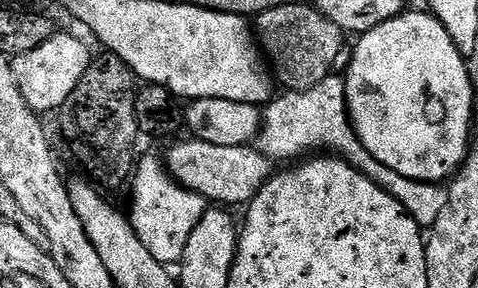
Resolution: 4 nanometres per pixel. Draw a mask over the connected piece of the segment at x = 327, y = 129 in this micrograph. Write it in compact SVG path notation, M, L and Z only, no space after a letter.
M331 75L319 83L318 85L314 85L310 89L304 89L301 91L286 91L283 92L283 97L277 101L277 99L271 100L269 104L265 106L264 109L264 124L261 126L260 129L260 142L262 141L262 145L260 144L260 149L263 154L267 158L275 159L274 157L279 157L280 160L286 161L289 159L289 157L294 157L297 155L297 153L306 153L309 151L309 149L318 149L314 151L333 151L335 154L341 155L345 160L349 161L351 165L354 166L354 168L359 169L360 172L362 172L365 177L370 178L370 180L375 181L375 183L382 188L382 190L385 191L388 195L392 195L395 197L397 201L400 202L402 206L406 209L406 212L410 213L412 215L412 219L419 227L432 227L436 223L436 219L440 215L440 211L443 209L443 207L446 205L446 198L448 196L447 190L445 188L439 187L437 184L434 183L427 183L424 181L413 181L412 179L408 179L404 175L400 175L396 171L392 171L387 165L384 163L380 163L376 160L376 158L371 155L370 152L362 145L361 139L358 138L357 133L354 132L354 122L350 120L350 110L346 104L346 82L343 80L341 76L337 75Z

